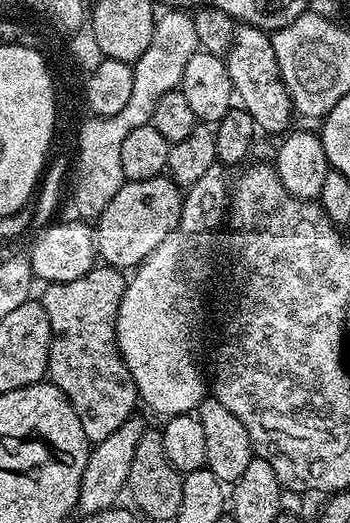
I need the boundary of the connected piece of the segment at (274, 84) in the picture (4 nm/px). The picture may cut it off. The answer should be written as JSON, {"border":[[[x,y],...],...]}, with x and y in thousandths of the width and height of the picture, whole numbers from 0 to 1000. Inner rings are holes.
{"border":[[[680,50],[677,59],[666,65],[666,82],[654,88],[654,101],[640,107],[640,115],[643,130],[654,134],[654,145],[666,157],[674,187],[683,191],[686,203],[726,228],[731,249],[746,254],[751,250],[823,252],[843,228],[843,210],[834,189],[823,182],[820,163],[803,151],[771,61],[743,59],[737,52]]]}

